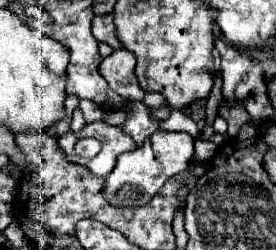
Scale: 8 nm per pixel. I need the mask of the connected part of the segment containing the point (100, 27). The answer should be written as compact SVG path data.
M96 16L92 22L92 32L98 42L106 42L114 50L122 48L120 40L116 38L116 28L114 28L114 18L112 16Z

